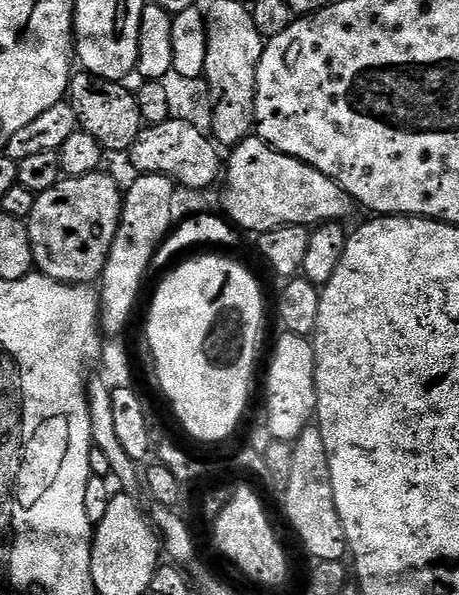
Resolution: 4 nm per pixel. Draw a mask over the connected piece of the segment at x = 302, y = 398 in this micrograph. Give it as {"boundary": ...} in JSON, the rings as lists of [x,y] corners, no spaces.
{"boundary":[[[281,334],[272,351],[272,364],[268,367],[268,418],[266,424],[276,441],[292,443],[313,422],[316,414],[316,350],[302,335]]]}

